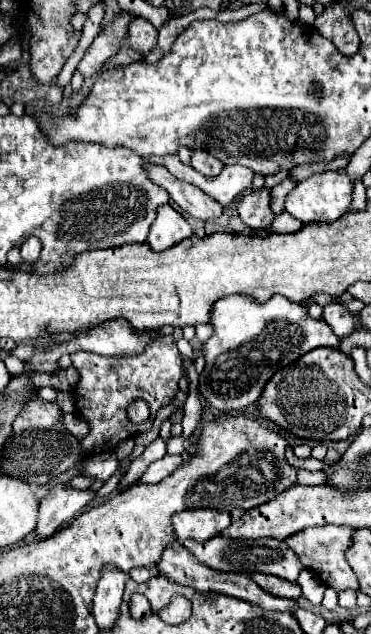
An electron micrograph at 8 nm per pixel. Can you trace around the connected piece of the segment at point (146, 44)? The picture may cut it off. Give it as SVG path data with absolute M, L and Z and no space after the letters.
M135 16L129 24L129 40L135 50L149 54L149 50L157 44L157 28L147 18Z

